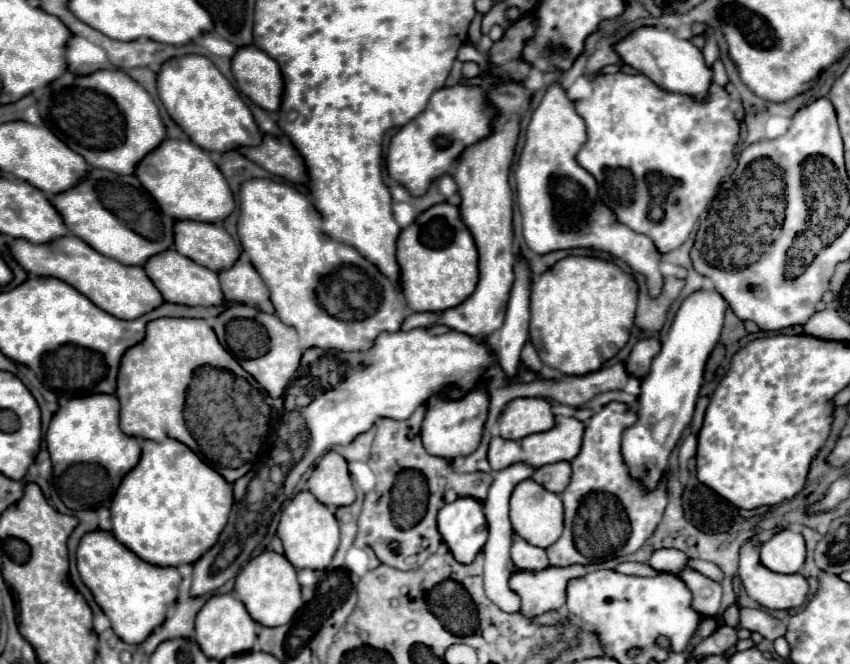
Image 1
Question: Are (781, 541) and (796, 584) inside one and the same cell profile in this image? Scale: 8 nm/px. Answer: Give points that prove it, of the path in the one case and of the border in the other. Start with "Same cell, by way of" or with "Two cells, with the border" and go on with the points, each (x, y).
Two cells, with the border (764, 540), (760, 548), (760, 560), (761, 563), (765, 567), (767, 567), (767, 569), (770, 569), (775, 573), (784, 574), (803, 572)

